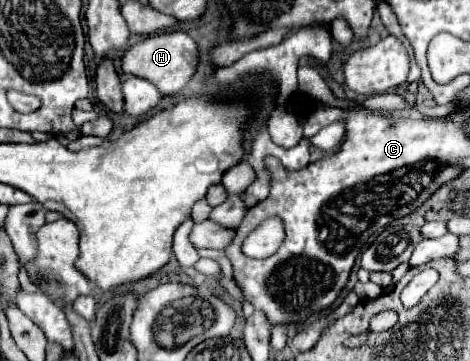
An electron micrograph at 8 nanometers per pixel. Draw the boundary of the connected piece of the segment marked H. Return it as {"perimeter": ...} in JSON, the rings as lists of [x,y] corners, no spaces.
{"perimeter":[[[183,31],[149,37],[123,53],[123,73],[151,81],[163,95],[173,95],[181,91],[197,73],[197,67],[199,67],[199,47]]]}

